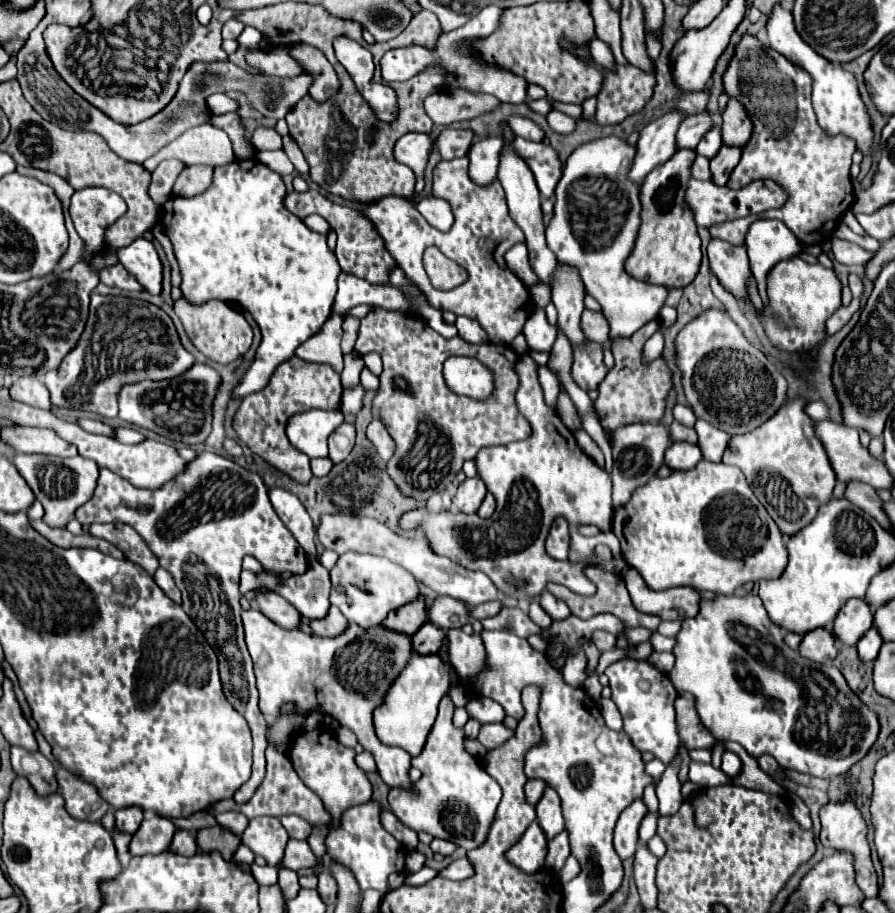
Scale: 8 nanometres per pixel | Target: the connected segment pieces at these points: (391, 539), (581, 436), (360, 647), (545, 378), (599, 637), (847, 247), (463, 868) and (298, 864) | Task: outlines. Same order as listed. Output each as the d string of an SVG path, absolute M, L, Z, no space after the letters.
M343 513L321 515L319 529L317 529L317 539L325 549L337 551L339 555L347 553L347 551L359 551L359 553L371 553L371 555L387 557L389 561L405 567L411 575L415 575L417 581L425 583L435 593L461 599L469 607L475 607L479 603L493 601L493 599L501 597L501 591L497 591L497 587L493 585L493 581L485 573L469 571L461 565L457 567L457 563L453 563L451 559L435 555L429 549L429 543L423 537L413 537L411 539L411 537L397 535L391 529L387 529L383 523L379 523L377 519L371 519L371 517L357 517L357 515L343 515Z
M581 429L572 431L577 444L585 453L587 453L589 456L594 458L597 465L604 469L605 467L605 458L601 451L601 449L598 447L598 445L593 441L593 439L584 431Z
M257 609L243 611L243 627L247 647L255 663L261 713L267 719L275 719L285 703L293 703L301 715L309 715L313 711L329 715L343 727L351 729L363 749L373 753L377 771L389 787L411 789L411 755L399 747L383 745L373 731L375 707L383 703L393 679L397 679L415 653L409 635L389 631L381 625L363 629L357 627L357 623L349 623L349 627L337 637L319 637L303 633L301 629L283 629Z
M539 367L539 379L541 379L541 387L545 391L545 401L549 407L555 409L557 403L557 393L559 393L559 379L547 369L547 367Z
M595 631L591 639L599 651L611 651L615 647L615 635L609 631Z
M837 237L831 239L831 251L833 251L835 259L843 265L861 265L863 267L865 263L869 263L875 257L875 253L865 251L865 249L857 247L855 243L843 241L843 239L837 239Z
M455 859L451 865L447 865L445 869L441 869L437 875L439 877L445 877L445 879L465 879L465 877L469 877L473 873L473 867L471 867L471 863L469 861L465 861L465 859Z
M289 839L287 849L285 849L283 865L293 869L293 871L299 871L299 869L307 867L307 869L313 869L315 875L319 875L321 871L329 871L325 867L325 863L311 851L309 843L307 841L297 841L297 839Z

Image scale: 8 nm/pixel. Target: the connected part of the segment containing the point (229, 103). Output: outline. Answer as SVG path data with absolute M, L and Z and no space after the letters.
M215 93L207 99L207 107L213 115L223 115L231 111L239 111L239 103L235 99L229 99L225 93Z

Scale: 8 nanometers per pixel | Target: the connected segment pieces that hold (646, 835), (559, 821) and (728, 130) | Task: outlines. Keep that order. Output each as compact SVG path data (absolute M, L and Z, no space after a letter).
M655 811L655 813L647 813L647 815L645 815L645 819L642 820L639 827L639 838L642 841L649 841L650 838L656 834L658 819L659 811Z
M551 787L545 789L541 801L537 803L537 821L545 829L547 839L553 839L555 835L559 835L565 829L561 799L559 799L557 791L553 791Z
M729 99L727 109L723 111L723 143L733 147L743 147L749 141L753 125L749 123L749 115L745 115L745 107L737 103L737 99Z

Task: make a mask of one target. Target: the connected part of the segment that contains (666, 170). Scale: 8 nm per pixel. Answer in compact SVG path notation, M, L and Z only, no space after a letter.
M679 149L673 159L669 159L669 163L661 163L661 167L657 167L657 171L651 171L641 185L641 229L635 249L625 263L627 271L635 279L673 289L689 285L699 271L701 239L693 211L689 211L689 203L685 203L685 183L689 183L691 179L691 165L695 157L695 151Z

